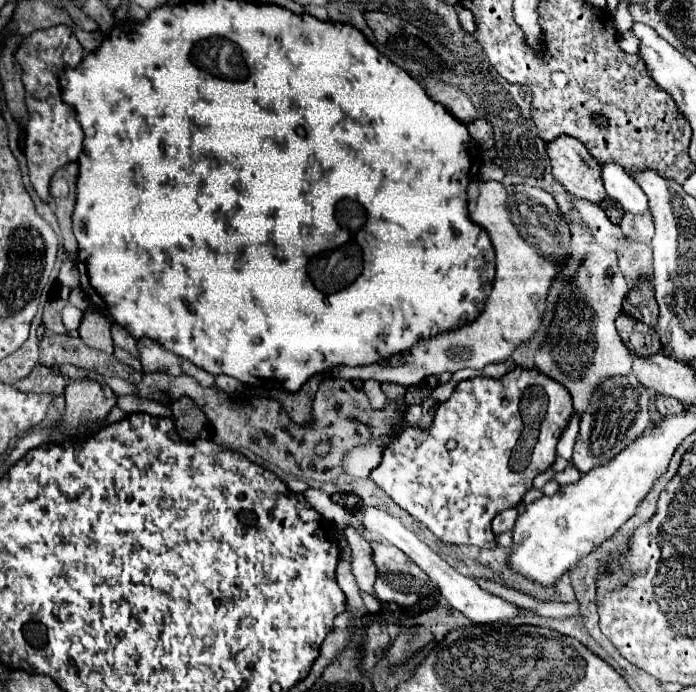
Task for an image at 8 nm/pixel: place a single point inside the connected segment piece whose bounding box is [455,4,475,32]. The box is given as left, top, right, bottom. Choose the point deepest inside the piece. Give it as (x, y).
(465, 22)

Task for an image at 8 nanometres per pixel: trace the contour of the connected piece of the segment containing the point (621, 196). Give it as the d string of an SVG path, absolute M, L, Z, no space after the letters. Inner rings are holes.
M603 164L603 184L607 194L617 200L623 210L633 214L647 212L647 196L639 188L639 184L625 172L619 164Z

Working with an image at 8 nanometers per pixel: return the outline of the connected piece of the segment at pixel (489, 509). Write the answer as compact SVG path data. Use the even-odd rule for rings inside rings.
M515 366L509 374L505 374L501 380L491 380L491 378L471 378L471 380L463 380L455 386L451 398L447 402L441 402L435 410L435 418L431 422L429 428L421 430L421 428L415 428L415 426L407 426L385 450L383 450L383 458L379 462L377 468L371 470L371 480L395 502L399 504L403 510L407 510L415 520L419 520L421 524L425 524L441 542L445 544L471 544L471 546L479 546L479 548L495 548L495 534L491 532L491 520L507 510L507 508L515 508L523 494L527 490L531 490L531 482L537 474L545 472L553 462L555 462L555 446L557 446L557 440L561 436L561 432L565 430L567 422L571 420L573 416L573 404L571 404L571 396L567 390L563 390L563 386L559 386L559 382L543 376L541 372L537 370L523 370L519 366ZM447 440L455 440L457 446L453 450L447 450L445 444Z

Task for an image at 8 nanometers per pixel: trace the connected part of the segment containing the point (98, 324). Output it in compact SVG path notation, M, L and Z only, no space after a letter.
M85 312L79 326L79 336L89 348L97 348L107 354L113 354L114 343L111 340L111 322L99 312Z

